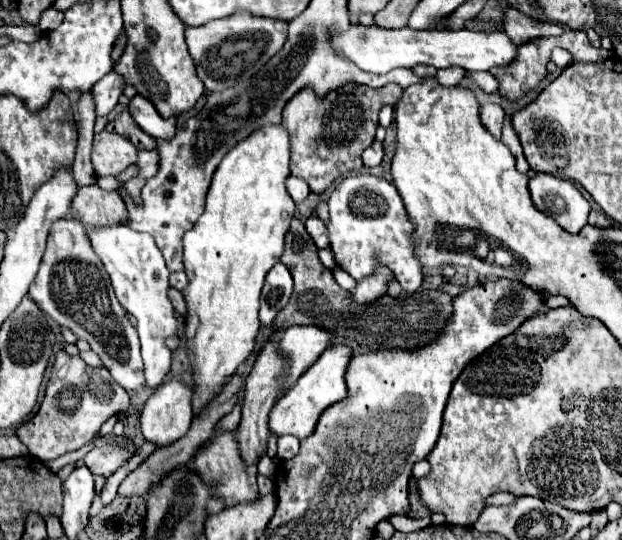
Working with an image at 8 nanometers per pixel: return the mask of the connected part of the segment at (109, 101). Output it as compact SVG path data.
M118 72L106 74L100 82L92 86L98 116L108 116L112 112L112 108L118 104L118 98L124 92L124 86L126 82L122 80L122 76L118 76Z

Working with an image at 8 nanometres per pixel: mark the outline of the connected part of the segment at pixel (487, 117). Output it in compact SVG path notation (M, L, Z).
M488 102L482 106L482 124L496 136L500 138L500 130L502 130L502 120L504 120L504 110L500 104L494 104L494 102Z

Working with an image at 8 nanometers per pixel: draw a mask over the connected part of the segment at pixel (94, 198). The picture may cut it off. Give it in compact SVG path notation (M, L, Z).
M98 184L78 188L72 212L88 226L116 226L126 220L126 204L118 192L106 192Z

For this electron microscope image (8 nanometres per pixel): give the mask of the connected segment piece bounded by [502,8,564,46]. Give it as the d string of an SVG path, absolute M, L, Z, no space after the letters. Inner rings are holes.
M506 8L504 18L502 18L502 28L516 46L524 44L524 42L528 42L532 38L538 38L538 36L556 36L556 34L564 32L554 22L534 20L534 18L526 16L526 14L518 12L518 10L512 10L512 8Z

